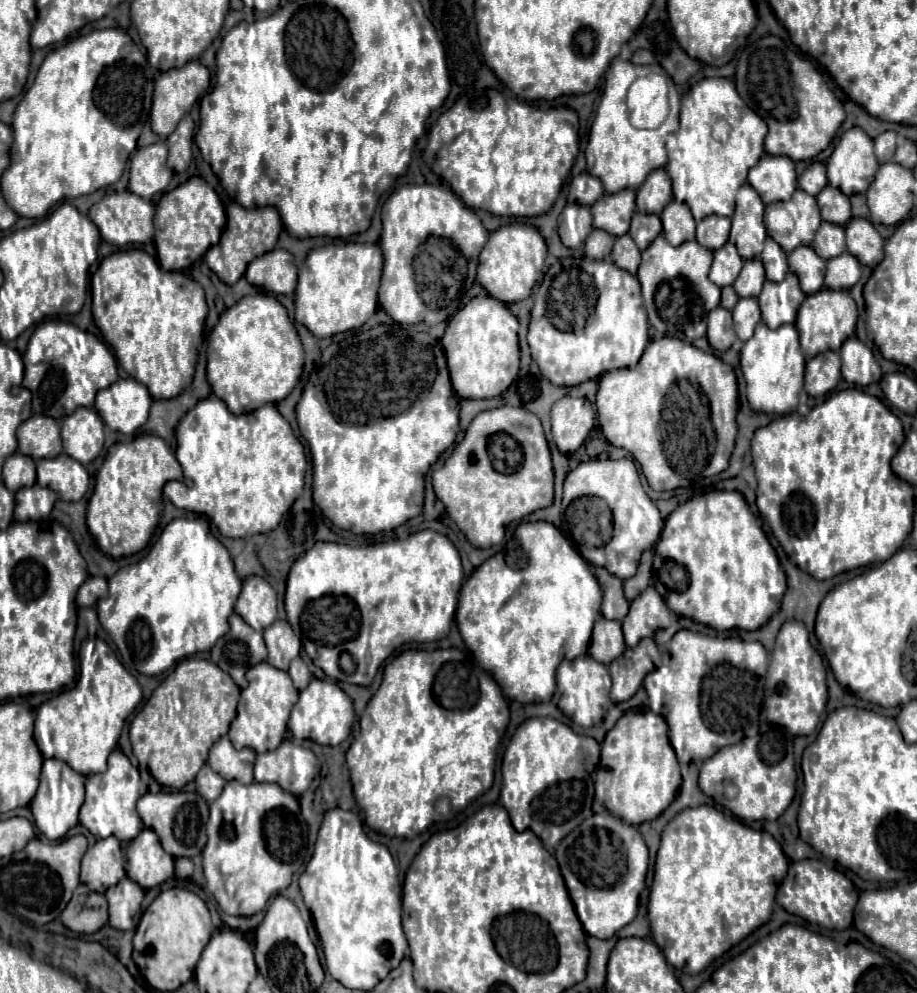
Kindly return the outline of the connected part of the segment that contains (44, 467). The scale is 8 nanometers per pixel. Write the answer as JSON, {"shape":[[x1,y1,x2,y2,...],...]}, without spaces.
{"shape":[[61,453,61,455,53,457,53,459,39,459,37,461,37,483,41,487,47,487,47,489,55,491,65,501,79,501,87,493,89,475,87,475,87,471,83,469,81,463,77,463,75,459,71,459,65,453]]}

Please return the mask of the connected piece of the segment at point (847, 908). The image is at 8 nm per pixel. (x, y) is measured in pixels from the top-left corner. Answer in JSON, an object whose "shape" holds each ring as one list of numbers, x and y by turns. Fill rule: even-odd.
{"shape":[[805,859,789,865,789,873,779,885,777,891,777,903,787,911,801,919,807,919,809,923,817,923,825,929,847,929,853,923,853,909,857,903,857,889,855,885,835,869,829,869,819,859]]}

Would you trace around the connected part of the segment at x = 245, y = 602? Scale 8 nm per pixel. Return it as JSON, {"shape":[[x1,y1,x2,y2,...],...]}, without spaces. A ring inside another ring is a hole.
{"shape":[[247,577,235,603,235,613,257,631,269,627,277,619,277,597,273,587,263,577]]}

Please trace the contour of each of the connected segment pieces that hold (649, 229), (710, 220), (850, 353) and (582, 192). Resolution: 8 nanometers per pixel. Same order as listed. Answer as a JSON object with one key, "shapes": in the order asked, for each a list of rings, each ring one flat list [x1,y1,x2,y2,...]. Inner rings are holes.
{"shapes":[[[635,213,635,219,631,221,631,229,629,235,635,239,637,247,641,251,645,251,649,247,649,243,661,233,663,225,659,215,643,215,643,213]],[[709,215,697,223,697,243,715,251,715,249,723,247,723,243,727,243,729,229,731,229,729,217]],[[857,337,847,339,847,343,843,343,841,347,841,373,843,379,851,385,869,385,869,383,877,383,881,379,881,367,873,357,873,351,863,345]],[[581,173,571,181,569,197,579,205,593,205,603,195,603,183,589,173]]]}

